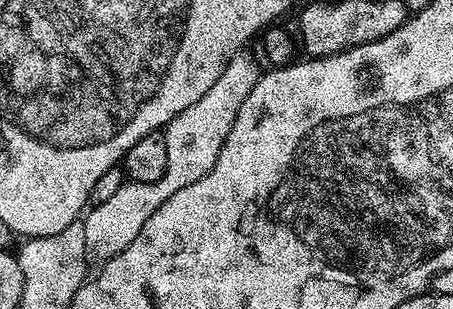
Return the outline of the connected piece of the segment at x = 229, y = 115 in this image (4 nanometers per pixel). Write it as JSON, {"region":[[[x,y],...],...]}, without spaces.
{"region":[[[249,50],[236,52],[223,66],[223,74],[215,78],[211,90],[199,98],[199,102],[187,106],[177,117],[165,125],[163,131],[167,138],[167,174],[159,178],[159,182],[144,184],[143,182],[126,182],[119,186],[119,190],[107,202],[92,205],[84,213],[86,253],[90,257],[98,256],[98,261],[109,260],[115,254],[127,250],[135,238],[139,238],[139,230],[183,186],[191,186],[191,182],[199,182],[203,174],[207,174],[215,166],[219,154],[223,150],[223,142],[227,142],[227,134],[231,134],[231,126],[235,126],[235,118],[239,114],[239,106],[243,106],[247,94],[259,82],[263,68],[257,65],[255,57]]]}

